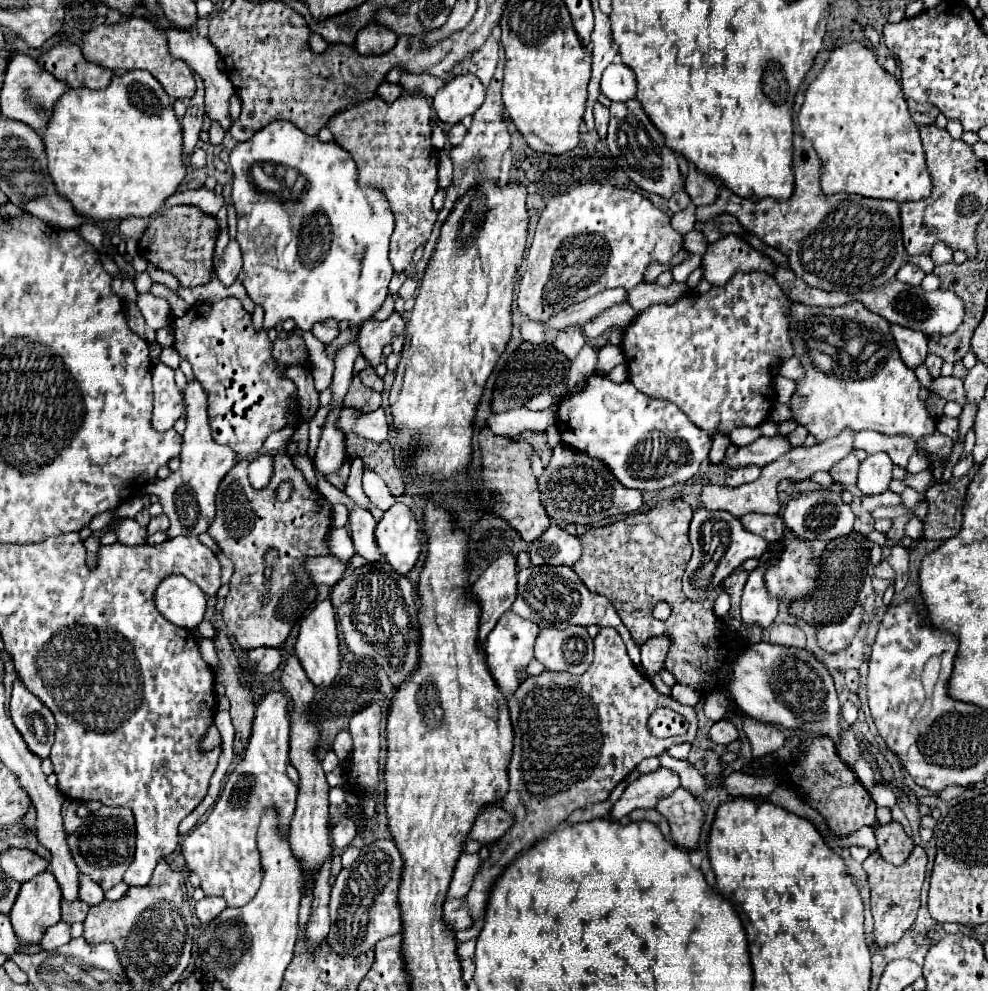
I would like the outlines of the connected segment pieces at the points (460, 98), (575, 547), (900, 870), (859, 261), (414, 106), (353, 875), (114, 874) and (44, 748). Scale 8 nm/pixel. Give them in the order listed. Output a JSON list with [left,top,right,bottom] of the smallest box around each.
[[432,73,484,125],[530,525,582,565],[862,847,926,947],[696,137,906,293],[328,95,438,271],[328,841,402,957],[68,807,136,891],[10,681,56,759]]

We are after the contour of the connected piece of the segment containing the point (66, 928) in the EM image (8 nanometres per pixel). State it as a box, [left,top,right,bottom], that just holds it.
[40,921,72,951]

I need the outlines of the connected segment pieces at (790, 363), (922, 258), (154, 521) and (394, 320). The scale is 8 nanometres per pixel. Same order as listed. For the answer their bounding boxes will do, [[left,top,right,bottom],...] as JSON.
[[779,357,805,381],[908,255,934,273],[148,513,170,535],[358,313,404,367]]

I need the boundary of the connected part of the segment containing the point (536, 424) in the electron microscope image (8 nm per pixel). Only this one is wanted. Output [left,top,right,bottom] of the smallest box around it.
[486,407,556,437]

